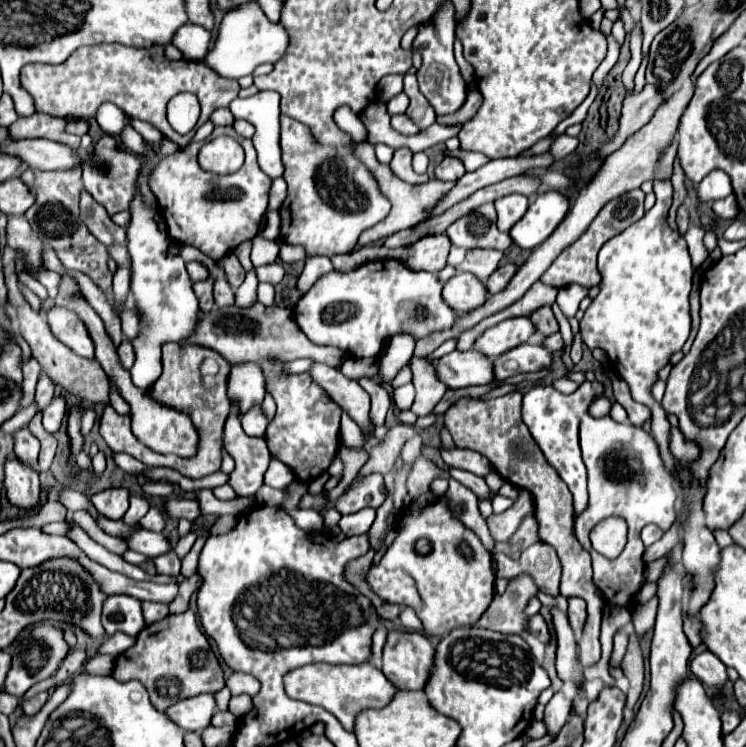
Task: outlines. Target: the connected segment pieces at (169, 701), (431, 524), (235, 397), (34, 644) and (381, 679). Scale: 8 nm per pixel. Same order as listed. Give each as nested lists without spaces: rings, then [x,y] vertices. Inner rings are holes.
[[[192,611],[168,615],[152,625],[146,625],[138,633],[136,643],[116,657],[112,677],[118,681],[138,679],[148,689],[150,703],[158,711],[168,709],[168,705],[174,705],[180,699],[200,693],[216,693],[224,687],[222,667]]]
[[[444,497],[420,513],[408,507],[404,511],[402,523],[402,533],[388,547],[382,561],[376,567],[370,567],[366,573],[366,583],[382,601],[412,607],[422,619],[424,631],[428,633],[442,635],[450,629],[476,623],[494,597],[496,579],[492,569],[492,555],[484,549],[476,533],[452,517]],[[460,541],[468,541],[472,547],[472,561],[466,561],[458,553],[456,547]]]
[[[236,363],[230,365],[228,375],[228,399],[238,407],[238,413],[244,415],[252,407],[260,405],[264,391],[264,377],[258,363]]]
[[[38,621],[34,625],[28,625],[28,629],[24,627],[20,631],[16,651],[12,653],[12,665],[10,665],[8,677],[4,681],[6,691],[16,695],[16,697],[22,697],[34,683],[52,677],[58,671],[64,657],[68,655],[68,651],[70,651],[70,647],[64,641],[62,629],[56,627],[52,621]]]
[[[310,663],[300,669],[292,669],[284,675],[284,689],[290,699],[300,699],[310,705],[320,705],[330,711],[344,729],[352,731],[354,717],[360,709],[380,709],[388,705],[394,697],[396,687],[384,677],[384,673],[370,663],[364,665],[328,665],[328,663]]]

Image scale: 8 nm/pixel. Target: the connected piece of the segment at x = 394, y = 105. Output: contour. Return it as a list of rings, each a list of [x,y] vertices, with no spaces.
[[[398,93],[398,95],[392,97],[386,105],[388,105],[388,113],[390,113],[390,115],[404,113],[406,107],[408,107],[408,97],[406,97],[406,93]]]

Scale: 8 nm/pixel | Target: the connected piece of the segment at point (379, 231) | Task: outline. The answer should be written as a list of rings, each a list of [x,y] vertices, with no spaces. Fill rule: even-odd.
[[[366,142],[358,143],[354,149],[354,153],[356,153],[356,157],[373,173],[376,181],[378,181],[381,192],[384,193],[384,197],[386,197],[386,199],[390,201],[390,205],[392,205],[388,217],[384,217],[380,223],[376,223],[374,227],[370,227],[368,231],[364,231],[364,233],[360,235],[360,239],[356,241],[358,247],[364,247],[364,245],[368,245],[368,243],[376,243],[376,241],[380,241],[380,239],[384,239],[384,237],[390,237],[390,235],[394,235],[394,233],[398,233],[398,231],[402,231],[402,229],[410,229],[410,227],[418,225],[420,221],[424,221],[424,219],[432,213],[432,209],[438,205],[438,201],[456,185],[454,181],[428,181],[428,183],[424,183],[424,185],[416,185],[416,187],[414,187],[414,185],[408,185],[408,183],[404,183],[402,179],[398,179],[398,177],[392,173],[389,165],[378,165],[374,147],[371,144]]]

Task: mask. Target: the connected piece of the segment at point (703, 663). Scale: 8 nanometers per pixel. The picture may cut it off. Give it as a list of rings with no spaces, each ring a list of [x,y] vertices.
[[[704,651],[700,655],[696,655],[690,663],[690,669],[692,673],[706,685],[710,685],[712,689],[716,691],[722,691],[724,683],[728,681],[728,675],[726,675],[726,667],[724,663],[710,651]]]

